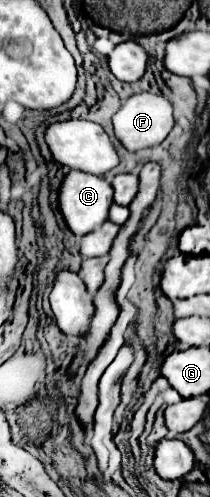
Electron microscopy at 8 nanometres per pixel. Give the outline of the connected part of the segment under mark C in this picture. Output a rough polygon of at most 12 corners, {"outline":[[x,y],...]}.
{"outline":[[71,170],[59,208],[77,238],[109,220],[113,186]]}

